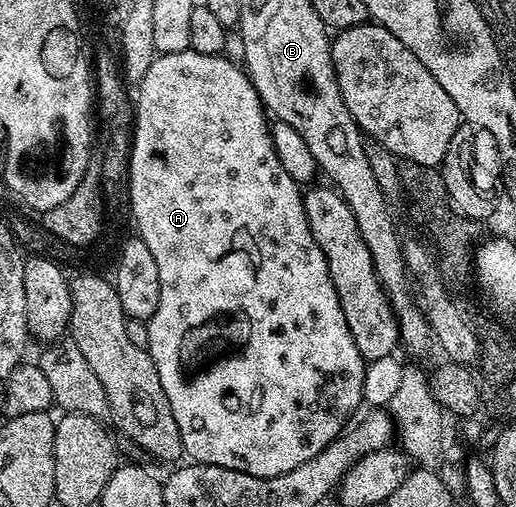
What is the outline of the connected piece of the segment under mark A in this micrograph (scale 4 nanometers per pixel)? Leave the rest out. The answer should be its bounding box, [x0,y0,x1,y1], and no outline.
[129,50,365,478]

